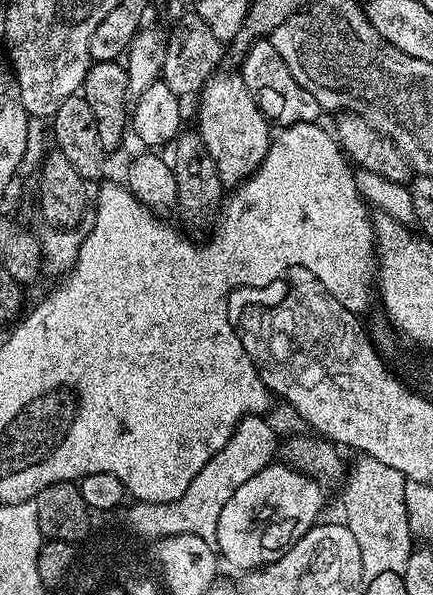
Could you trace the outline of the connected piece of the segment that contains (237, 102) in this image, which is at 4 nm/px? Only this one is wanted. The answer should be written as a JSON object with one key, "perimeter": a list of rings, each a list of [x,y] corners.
{"perimeter":[[[214,73],[199,92],[201,108],[197,111],[195,130],[203,137],[203,145],[207,145],[211,157],[215,157],[222,184],[233,189],[261,167],[271,142],[271,124],[259,105],[255,105],[255,97],[251,97],[251,89],[247,89],[240,74],[221,74]]]}

